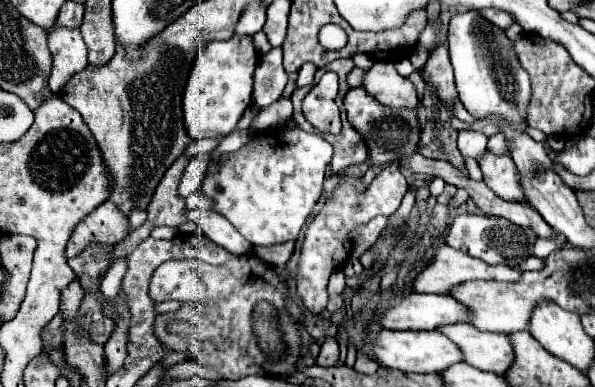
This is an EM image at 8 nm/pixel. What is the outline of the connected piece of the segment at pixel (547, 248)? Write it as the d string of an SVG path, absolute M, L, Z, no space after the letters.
M557 234L557 242L549 242L549 240L541 240L541 238L537 238L535 240L535 244L533 244L533 256L537 256L537 258L545 258L547 254L551 254L555 248L561 248L565 244L565 240L563 240L563 236L561 234Z

